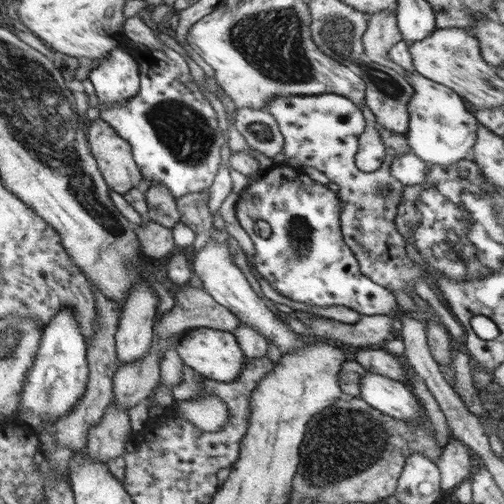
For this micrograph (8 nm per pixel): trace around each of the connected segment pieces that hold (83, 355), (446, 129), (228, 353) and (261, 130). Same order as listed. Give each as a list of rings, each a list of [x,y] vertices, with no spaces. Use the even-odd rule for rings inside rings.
[[[62,308],[61,312],[44,327],[41,348],[37,352],[37,360],[23,392],[19,409],[28,414],[36,414],[40,418],[60,418],[72,413],[76,403],[86,392],[89,382],[88,345],[81,330],[81,323],[76,318],[76,310]]]
[[[418,73],[408,75],[415,89],[415,96],[408,102],[410,122],[405,135],[411,151],[430,165],[452,166],[460,160],[471,159],[479,120],[475,113],[470,113],[467,102],[445,85],[430,81]]]
[[[192,328],[184,332],[182,340],[176,344],[176,351],[183,363],[192,367],[202,377],[216,382],[234,382],[241,376],[245,364],[245,351],[241,349],[236,335],[230,331],[213,328]]]
[[[238,108],[235,115],[235,127],[244,136],[248,146],[264,156],[272,158],[283,152],[284,137],[278,128],[274,116],[254,108]]]

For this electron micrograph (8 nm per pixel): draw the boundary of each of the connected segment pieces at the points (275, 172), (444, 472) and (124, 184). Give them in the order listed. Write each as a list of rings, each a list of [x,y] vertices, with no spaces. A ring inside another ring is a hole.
[[[274,164],[269,169],[265,170],[260,175],[260,181],[254,182],[248,185],[242,192],[239,194],[240,201],[237,204],[236,216],[238,222],[240,223],[242,229],[248,233],[248,236],[253,241],[254,249],[256,253],[250,258],[250,264],[254,266],[254,270],[264,278],[264,280],[268,281],[268,284],[280,294],[280,296],[284,296],[284,298],[288,298],[288,300],[294,300],[294,302],[300,302],[300,304],[308,304],[308,306],[318,306],[318,308],[330,308],[330,306],[345,306],[352,310],[356,310],[364,315],[388,315],[391,317],[396,316],[396,314],[401,314],[404,312],[400,311],[398,308],[398,302],[396,301],[396,296],[389,291],[387,288],[380,286],[378,283],[372,282],[368,276],[362,274],[360,270],[359,262],[357,258],[354,256],[350,247],[344,242],[342,238],[342,230],[340,223],[340,212],[342,212],[342,201],[338,200],[337,192],[334,192],[330,189],[330,186],[318,183],[312,178],[308,177],[303,170],[297,167],[291,167],[286,164]],[[262,222],[266,222],[266,226],[270,226],[272,229],[272,234],[269,237],[262,237]]]
[[[454,438],[442,450],[443,454],[436,462],[440,472],[441,489],[455,490],[464,478],[468,478],[475,471],[472,466],[472,452]]]
[[[100,118],[88,123],[86,135],[89,146],[92,148],[92,153],[97,159],[97,167],[100,169],[100,173],[104,175],[105,181],[109,183],[112,191],[123,195],[128,190],[145,183],[141,167],[138,166],[137,161],[133,158],[133,147],[114,130],[113,126],[110,126],[109,122]]]

